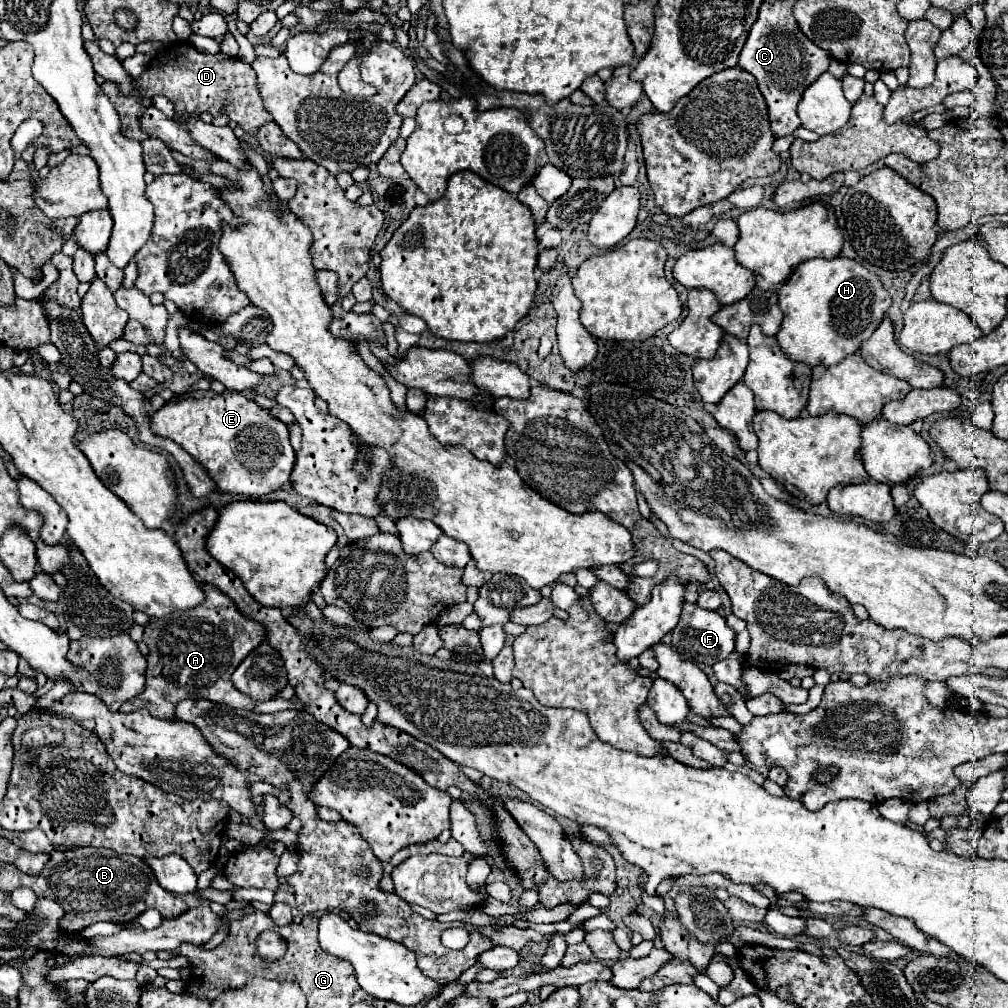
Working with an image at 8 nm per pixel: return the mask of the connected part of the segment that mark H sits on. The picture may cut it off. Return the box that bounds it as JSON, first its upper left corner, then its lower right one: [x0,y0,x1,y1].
[776,256,892,366]

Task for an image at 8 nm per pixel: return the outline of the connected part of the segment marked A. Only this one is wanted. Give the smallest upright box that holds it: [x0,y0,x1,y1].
[120,584,264,718]

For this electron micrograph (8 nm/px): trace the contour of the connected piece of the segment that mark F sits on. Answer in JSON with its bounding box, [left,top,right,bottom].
[672,602,734,666]

